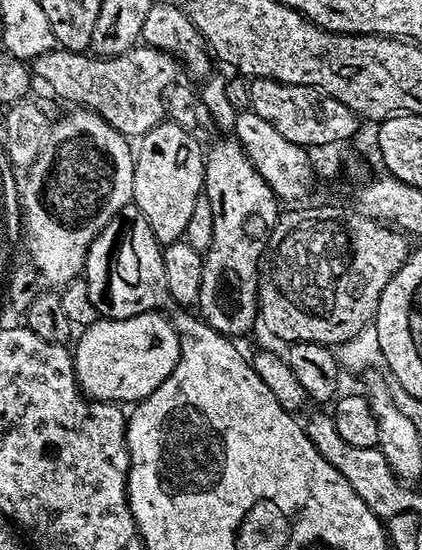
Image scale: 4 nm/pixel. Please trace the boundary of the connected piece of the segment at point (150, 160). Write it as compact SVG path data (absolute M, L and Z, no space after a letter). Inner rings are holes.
M171 122L158 123L145 136L139 137L134 152L134 208L142 213L161 246L172 244L184 235L194 202L198 202L204 190L205 155L201 141Z

